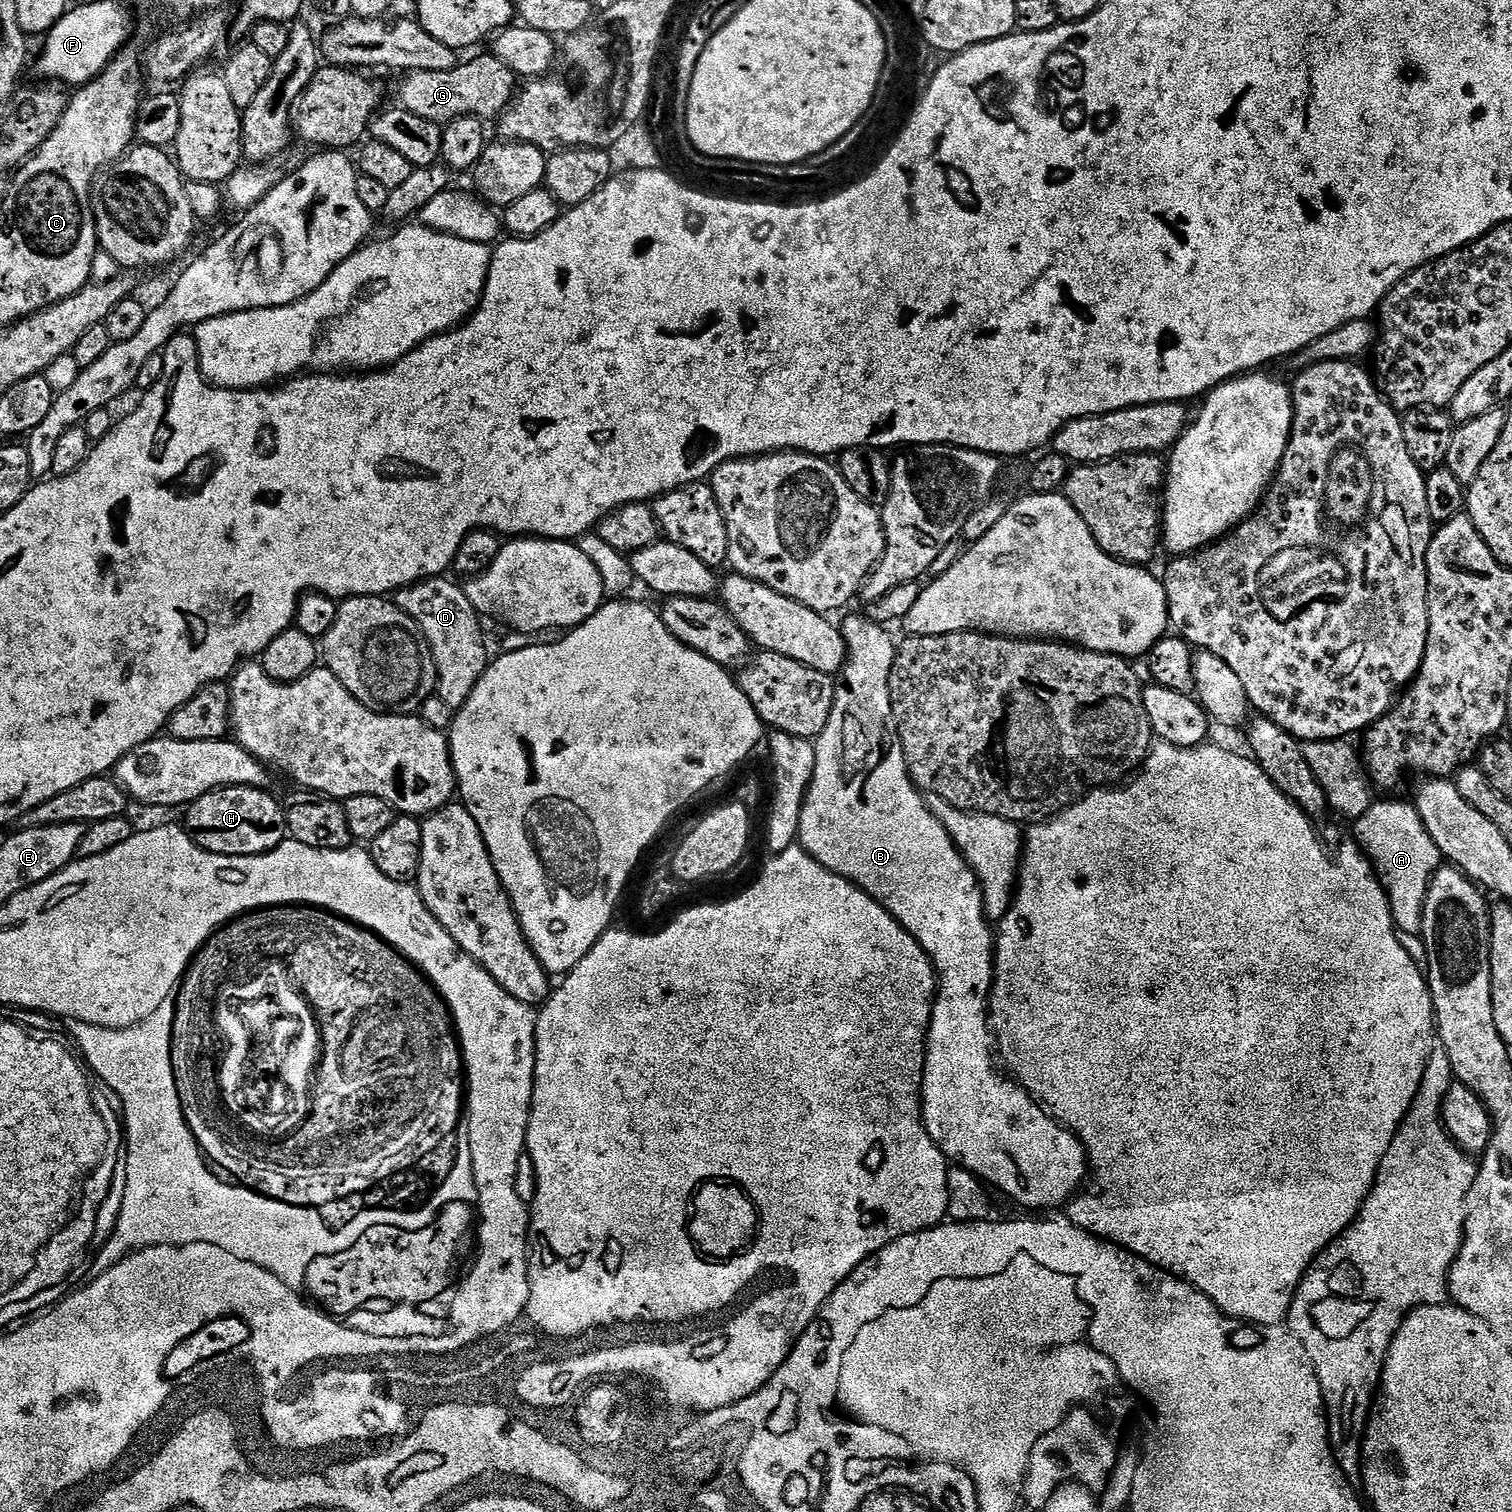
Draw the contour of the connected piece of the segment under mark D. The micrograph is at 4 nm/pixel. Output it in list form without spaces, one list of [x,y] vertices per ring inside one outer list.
[[[448,579],[421,580],[419,584],[401,588],[399,592],[395,593],[394,603],[406,614],[410,614],[410,618],[414,618],[418,622],[418,626],[434,654],[436,695],[440,696],[447,706],[459,710],[468,701],[474,686],[478,686],[482,674],[488,669],[490,655],[488,656],[488,644],[484,641],[484,628],[480,625],[482,623],[480,613],[474,610],[474,606],[470,606],[470,598],[466,598],[463,587],[459,583],[456,585],[455,579],[452,579],[453,581]]]

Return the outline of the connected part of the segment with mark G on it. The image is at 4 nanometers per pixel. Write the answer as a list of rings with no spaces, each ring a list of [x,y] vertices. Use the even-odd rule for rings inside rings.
[[[486,52],[466,63],[460,62],[448,71],[416,71],[407,73],[400,86],[401,107],[445,125],[462,116],[476,116],[486,122],[502,116],[518,88],[518,76],[492,52]]]

